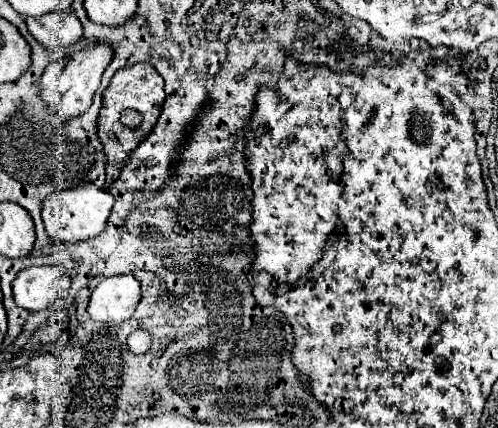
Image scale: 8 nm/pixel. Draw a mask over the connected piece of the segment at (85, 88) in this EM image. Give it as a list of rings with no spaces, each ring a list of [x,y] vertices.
[[[97,42],[95,46],[87,46],[85,50],[73,52],[65,60],[57,60],[47,66],[39,80],[39,92],[41,98],[63,118],[75,118],[85,114],[85,110],[91,106],[93,94],[99,88],[101,76],[105,72],[105,66],[109,66],[113,58],[113,46],[109,42]]]

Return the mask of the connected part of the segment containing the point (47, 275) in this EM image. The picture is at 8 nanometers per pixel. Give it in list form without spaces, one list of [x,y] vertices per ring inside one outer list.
[[[29,266],[13,280],[15,304],[35,312],[45,310],[57,296],[65,296],[69,290],[69,278],[63,266]]]

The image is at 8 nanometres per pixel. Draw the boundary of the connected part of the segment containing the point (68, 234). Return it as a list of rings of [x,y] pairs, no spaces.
[[[81,184],[77,188],[55,192],[49,198],[45,198],[45,202],[41,206],[45,230],[47,230],[47,234],[55,236],[61,242],[79,242],[79,240],[93,238],[105,230],[113,202],[115,202],[113,194],[109,190],[97,188],[95,184]]]

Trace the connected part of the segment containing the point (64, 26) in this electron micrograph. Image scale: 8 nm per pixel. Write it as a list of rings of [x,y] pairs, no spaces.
[[[73,12],[43,14],[41,18],[25,18],[29,32],[43,46],[69,46],[83,36],[83,26]]]

